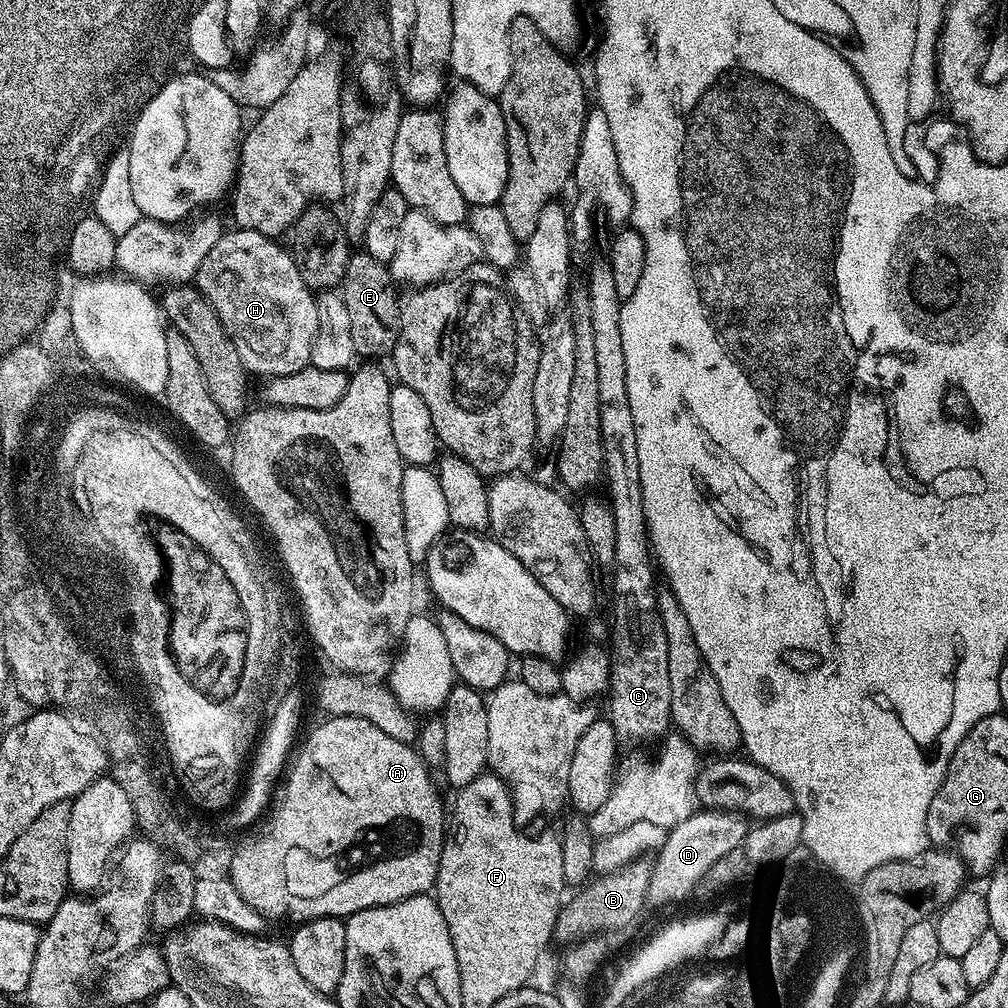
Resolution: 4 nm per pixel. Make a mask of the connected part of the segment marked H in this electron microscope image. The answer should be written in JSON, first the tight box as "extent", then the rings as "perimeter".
{"extent":[195,227,318,378],"perimeter":[[[233,227],[225,231],[214,244],[214,250],[206,254],[206,262],[197,270],[195,287],[214,306],[229,338],[238,350],[245,369],[249,373],[271,378],[301,372],[312,363],[312,351],[318,334],[317,297],[302,282],[302,274],[296,265],[295,255],[288,252],[273,237],[263,236],[254,230]]]}

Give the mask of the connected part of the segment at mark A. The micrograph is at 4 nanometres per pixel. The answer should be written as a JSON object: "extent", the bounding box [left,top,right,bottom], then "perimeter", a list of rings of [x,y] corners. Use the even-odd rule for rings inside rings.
{"extent":[230,716,446,922],"perimeter":[[[330,716],[330,717],[327,717],[327,718],[324,718],[324,719],[321,719],[321,721],[322,721],[322,722],[321,722],[321,724],[320,724],[320,725],[318,725],[318,726],[317,726],[317,728],[316,728],[316,729],[314,729],[314,730],[313,730],[313,732],[312,732],[312,733],[310,733],[310,734],[309,734],[309,736],[308,736],[308,737],[306,737],[306,738],[305,738],[305,740],[304,740],[304,745],[302,745],[302,746],[301,746],[301,748],[300,748],[300,753],[298,753],[298,754],[297,754],[297,756],[296,756],[296,761],[294,761],[294,760],[295,760],[295,756],[294,756],[294,759],[293,759],[293,760],[292,760],[292,761],[291,761],[291,764],[290,764],[290,767],[289,767],[289,768],[288,768],[288,769],[287,769],[287,772],[286,772],[286,778],[287,778],[287,776],[288,776],[288,781],[286,781],[286,782],[285,782],[285,780],[284,780],[284,781],[283,781],[283,784],[282,784],[282,788],[283,788],[283,786],[284,786],[284,797],[282,797],[282,798],[281,798],[281,800],[280,800],[280,805],[278,805],[278,806],[277,806],[277,808],[276,808],[276,809],[274,809],[274,808],[275,808],[275,807],[273,807],[273,808],[272,808],[272,809],[271,809],[271,812],[270,812],[270,815],[271,815],[271,814],[272,814],[272,817],[270,817],[270,818],[269,818],[269,820],[268,820],[268,825],[266,825],[266,826],[265,826],[265,828],[264,828],[264,829],[262,829],[262,830],[261,830],[261,832],[256,832],[256,831],[253,831],[253,832],[252,832],[252,833],[251,833],[251,834],[248,834],[248,835],[252,835],[252,834],[253,834],[253,836],[248,836],[248,837],[246,837],[246,838],[245,838],[245,840],[244,840],[244,837],[243,837],[243,839],[241,839],[241,840],[240,840],[240,841],[239,841],[239,844],[238,844],[238,847],[237,847],[237,848],[236,848],[236,849],[235,849],[235,852],[234,852],[234,854],[233,854],[233,862],[232,862],[232,869],[231,869],[231,873],[230,873],[230,879],[231,879],[231,882],[232,882],[232,885],[233,885],[233,886],[234,886],[234,887],[236,887],[236,889],[237,889],[237,890],[238,890],[238,892],[239,892],[239,893],[240,893],[240,894],[242,894],[242,898],[246,898],[246,902],[250,902],[250,904],[251,904],[251,905],[252,905],[252,906],[254,906],[254,908],[255,908],[255,909],[256,909],[256,910],[258,910],[258,911],[259,911],[259,912],[261,912],[261,913],[263,913],[263,915],[264,915],[264,916],[265,916],[265,917],[266,917],[266,918],[267,918],[267,919],[268,919],[268,920],[269,920],[269,921],[272,921],[272,920],[292,920],[292,921],[291,921],[291,922],[303,922],[303,921],[305,921],[305,920],[317,920],[317,919],[318,919],[318,918],[326,918],[326,917],[327,917],[327,916],[338,916],[338,917],[341,917],[341,918],[347,918],[347,917],[350,917],[350,916],[352,916],[352,915],[353,915],[353,914],[354,914],[354,913],[356,913],[356,912],[357,912],[357,911],[358,911],[358,910],[370,910],[370,909],[371,909],[371,908],[377,908],[377,907],[378,907],[378,906],[390,906],[390,905],[391,905],[391,904],[397,904],[397,903],[398,903],[398,902],[402,902],[402,901],[403,901],[403,900],[405,900],[405,899],[406,899],[406,898],[414,898],[414,897],[415,897],[415,896],[423,896],[423,895],[425,895],[425,894],[428,894],[428,893],[431,893],[431,892],[432,892],[432,891],[433,891],[433,888],[434,888],[434,885],[435,885],[435,882],[436,882],[436,875],[437,875],[437,874],[438,874],[438,862],[439,862],[439,861],[440,861],[440,855],[441,855],[441,854],[442,854],[442,850],[443,850],[443,849],[444,849],[444,841],[445,841],[445,839],[446,839],[446,804],[443,804],[443,802],[442,802],[442,801],[440,801],[440,796],[439,796],[439,794],[438,794],[438,793],[436,793],[436,788],[435,788],[435,786],[434,786],[434,785],[432,785],[432,776],[433,776],[433,773],[432,773],[432,772],[431,772],[431,771],[430,771],[430,769],[429,769],[429,767],[428,767],[428,765],[427,765],[427,764],[424,764],[424,762],[423,762],[423,758],[422,758],[422,757],[420,757],[420,753],[418,753],[418,752],[417,752],[417,749],[416,749],[416,748],[415,748],[415,747],[413,747],[413,745],[411,745],[411,744],[403,744],[403,743],[402,743],[402,742],[398,742],[398,738],[390,738],[390,734],[386,734],[386,733],[385,733],[385,732],[383,732],[383,731],[382,731],[382,730],[378,730],[378,726],[374,726],[374,725],[373,725],[373,724],[371,724],[371,723],[370,723],[370,722],[366,722],[366,721],[365,721],[365,720],[363,720],[363,719],[362,719],[362,718],[354,718],[354,717],[353,717],[353,716]]]}

